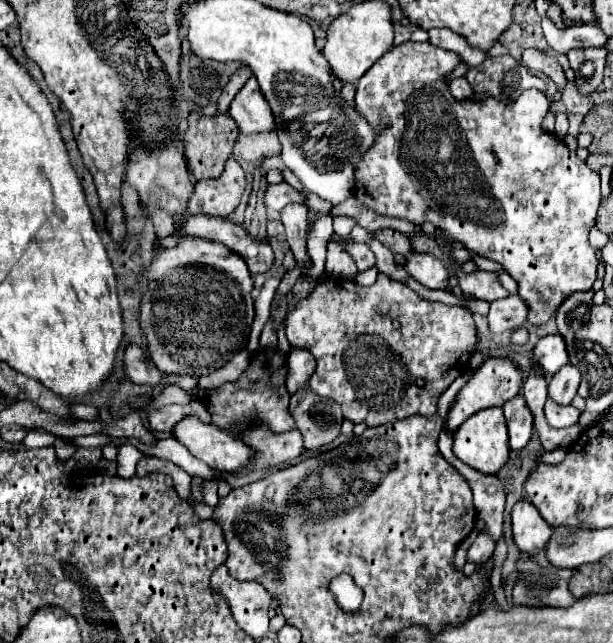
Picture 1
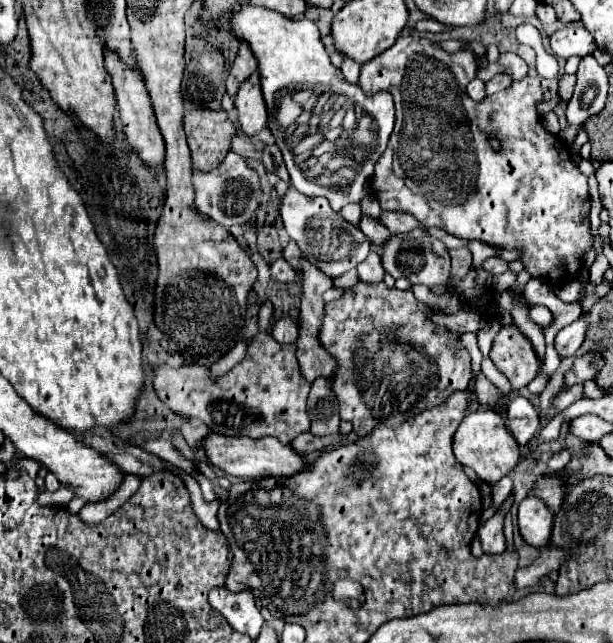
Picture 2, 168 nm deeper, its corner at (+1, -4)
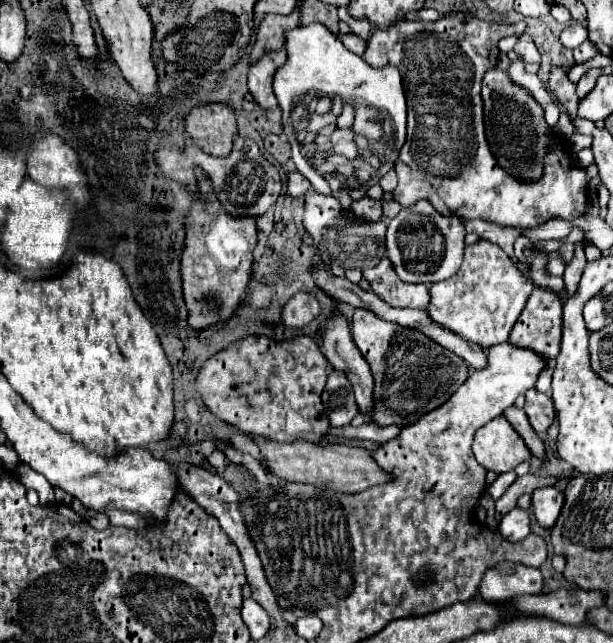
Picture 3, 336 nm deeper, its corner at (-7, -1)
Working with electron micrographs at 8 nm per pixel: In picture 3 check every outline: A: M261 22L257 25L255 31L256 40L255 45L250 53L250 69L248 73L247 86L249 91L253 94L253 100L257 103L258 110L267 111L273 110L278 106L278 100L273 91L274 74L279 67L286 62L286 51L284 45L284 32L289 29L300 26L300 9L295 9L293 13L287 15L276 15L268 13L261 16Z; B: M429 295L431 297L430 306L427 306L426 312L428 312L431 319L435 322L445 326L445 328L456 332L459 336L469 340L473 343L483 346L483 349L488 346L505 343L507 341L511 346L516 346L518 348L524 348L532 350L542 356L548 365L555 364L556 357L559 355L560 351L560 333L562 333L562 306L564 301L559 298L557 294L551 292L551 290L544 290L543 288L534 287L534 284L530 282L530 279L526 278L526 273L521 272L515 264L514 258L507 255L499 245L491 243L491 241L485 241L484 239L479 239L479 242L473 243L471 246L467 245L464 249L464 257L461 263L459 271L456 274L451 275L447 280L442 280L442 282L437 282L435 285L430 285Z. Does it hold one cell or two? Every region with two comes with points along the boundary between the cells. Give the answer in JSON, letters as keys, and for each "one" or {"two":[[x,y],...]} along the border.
{"A":{"two":[[282,48],[265,53],[250,65]]},"B":{"two":[[534,287],[514,321],[506,340]]}}

